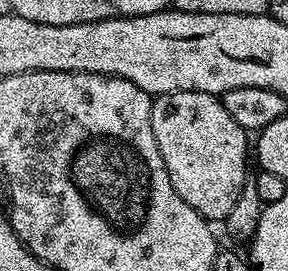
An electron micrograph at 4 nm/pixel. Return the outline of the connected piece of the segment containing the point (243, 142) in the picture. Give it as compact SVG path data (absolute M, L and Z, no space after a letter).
M170 92L152 99L152 127L154 140L158 140L158 152L162 152L162 160L166 164L166 172L170 172L170 184L174 184L174 192L190 204L203 218L224 220L234 204L237 203L243 184L250 177L250 134L244 130L226 112L221 99L215 94L206 92Z

